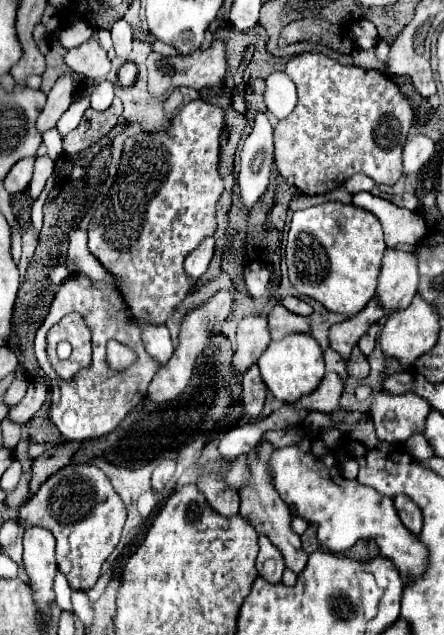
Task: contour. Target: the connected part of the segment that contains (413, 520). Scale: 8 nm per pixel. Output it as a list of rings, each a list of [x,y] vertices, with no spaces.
[[[396,496],[394,504],[396,504],[398,516],[404,522],[404,526],[410,532],[418,534],[422,530],[422,512],[420,512],[420,508],[412,500],[408,500],[408,496]]]

